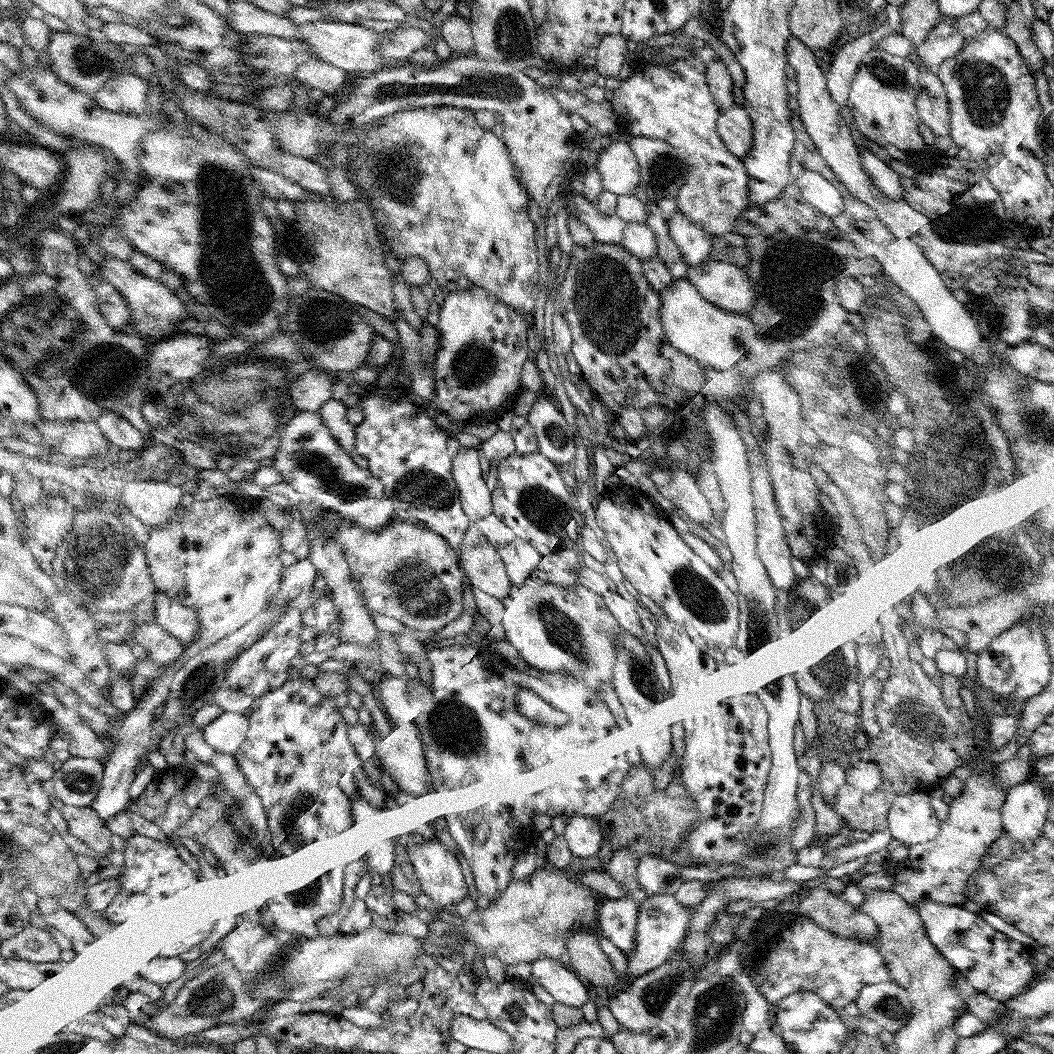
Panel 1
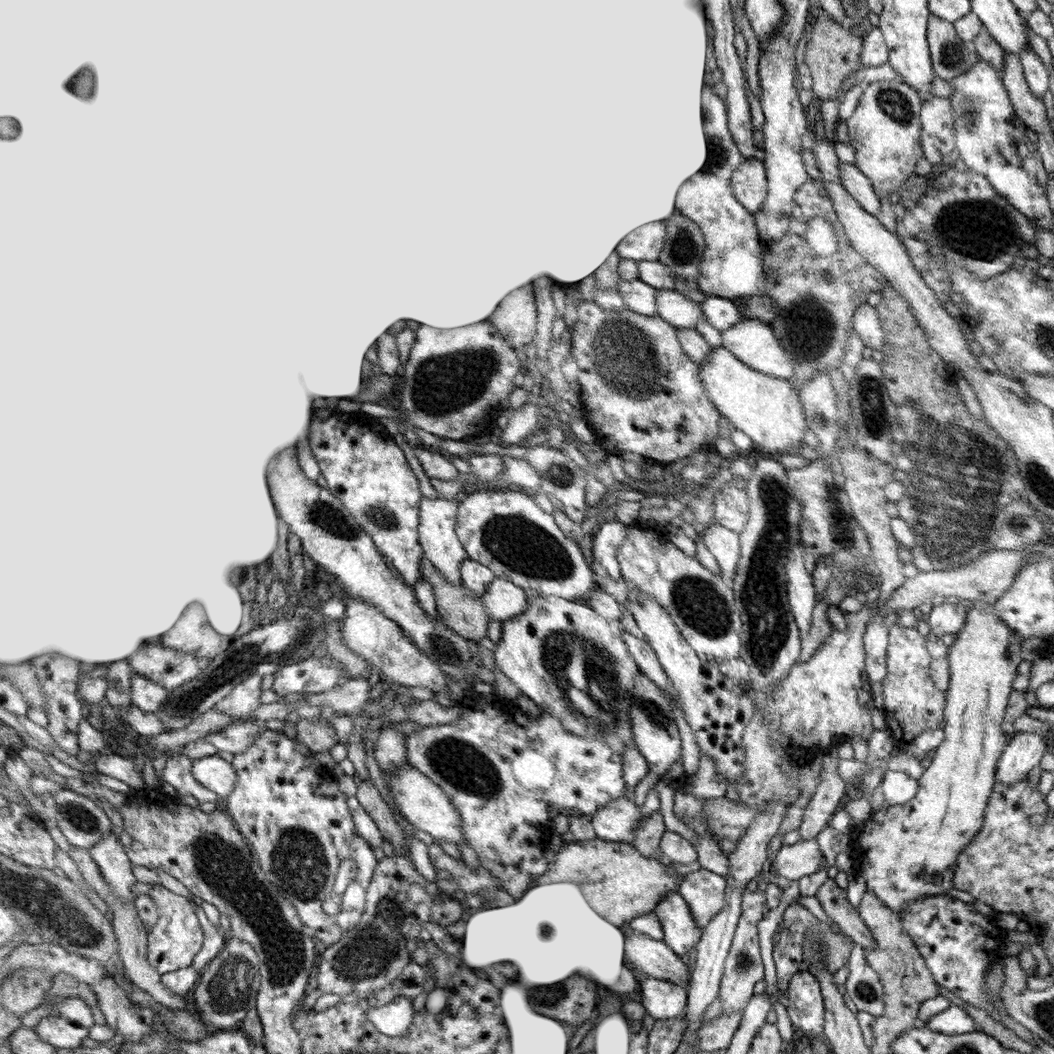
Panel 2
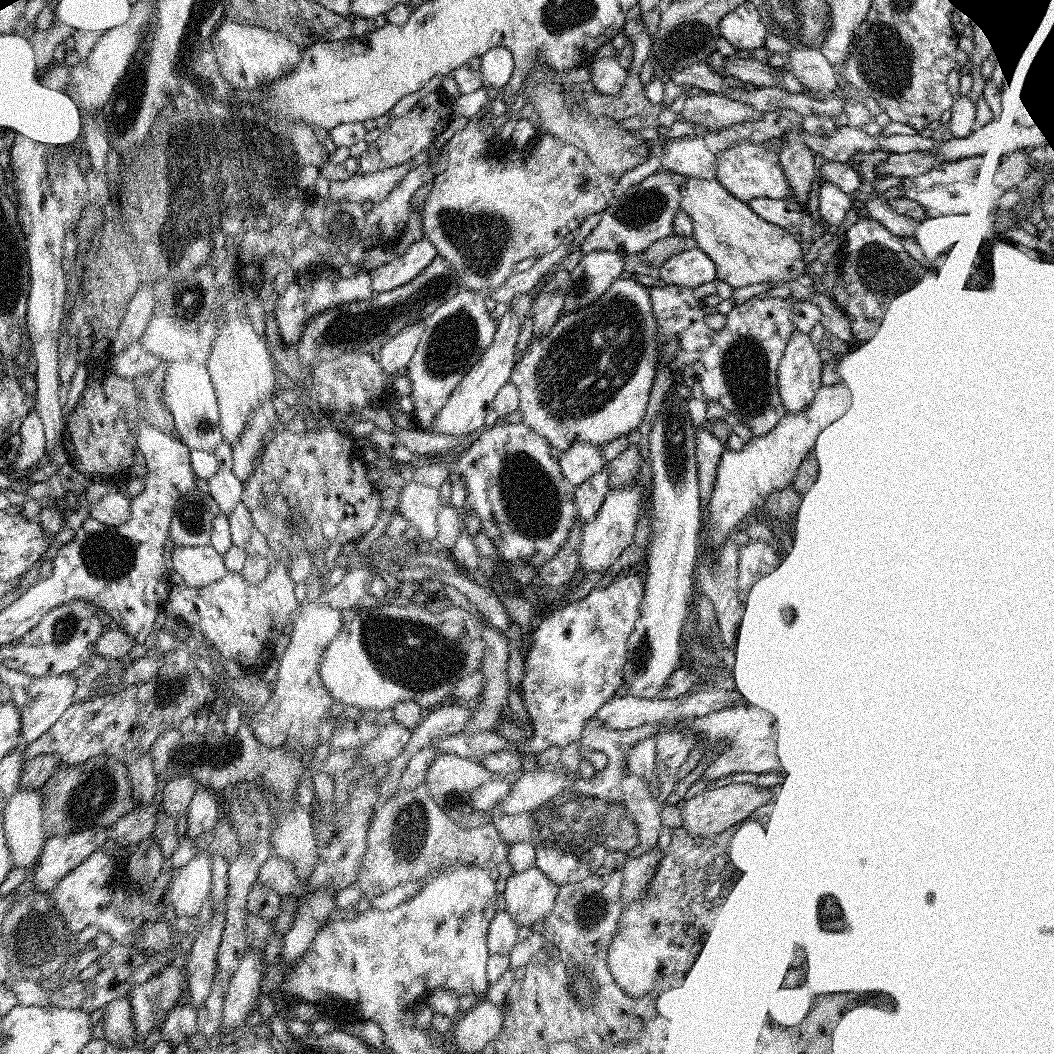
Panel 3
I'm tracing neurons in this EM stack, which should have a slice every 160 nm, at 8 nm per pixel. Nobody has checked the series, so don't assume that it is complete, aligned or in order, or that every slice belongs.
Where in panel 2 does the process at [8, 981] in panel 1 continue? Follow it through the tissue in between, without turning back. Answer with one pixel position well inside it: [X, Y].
[61, 1034]

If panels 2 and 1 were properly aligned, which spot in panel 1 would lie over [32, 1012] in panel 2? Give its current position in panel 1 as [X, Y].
[1, 958]

